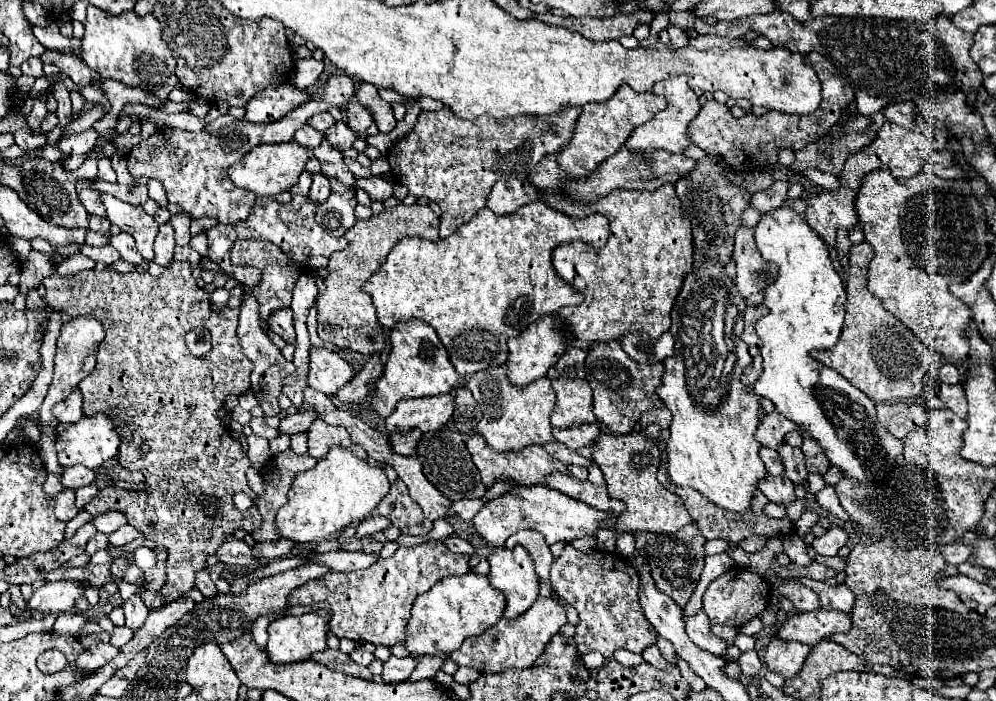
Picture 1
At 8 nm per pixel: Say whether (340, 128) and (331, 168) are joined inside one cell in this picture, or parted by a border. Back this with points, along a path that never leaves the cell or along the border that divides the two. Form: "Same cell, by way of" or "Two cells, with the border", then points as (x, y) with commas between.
Two cells, with the border (324, 138), (326, 138), (326, 141), (328, 141), (328, 143), (332, 147), (334, 147), (334, 149), (337, 149), (338, 151), (341, 151), (343, 153)

